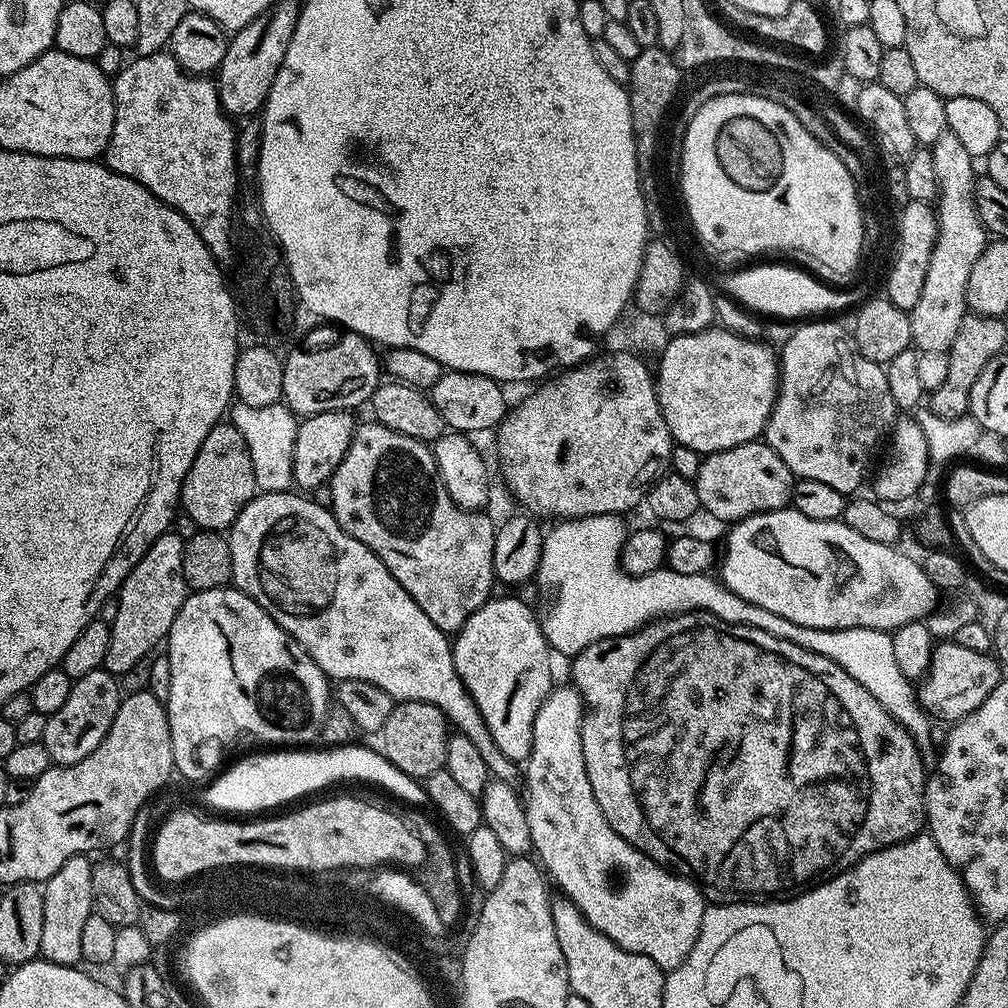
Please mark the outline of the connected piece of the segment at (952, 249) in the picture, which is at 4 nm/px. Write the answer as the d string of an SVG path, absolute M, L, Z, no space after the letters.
M950 131L944 132L942 138L938 138L938 142L930 147L934 158L934 174L938 181L938 199L934 204L936 245L930 254L930 266L926 270L922 294L910 313L912 342L920 352L947 352L954 342L954 334L958 334L958 326L962 326L966 311L966 278L970 278L970 270L974 262L978 262L978 254L982 254L986 229L976 214L974 193L978 172L972 169L974 157Z

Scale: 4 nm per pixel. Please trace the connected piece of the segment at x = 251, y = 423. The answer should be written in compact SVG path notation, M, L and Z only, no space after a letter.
M235 403L229 411L230 422L246 439L254 478L260 492L287 492L293 487L293 448L297 436L297 417L285 403L252 407Z

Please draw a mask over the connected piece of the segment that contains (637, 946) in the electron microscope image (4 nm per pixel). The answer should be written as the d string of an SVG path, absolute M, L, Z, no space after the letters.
M553 687L548 699L538 710L532 735L532 752L522 768L522 799L526 822L530 822L530 838L535 855L551 883L556 883L564 891L561 893L576 905L590 926L603 932L627 952L650 957L661 970L677 968L690 954L698 938L706 901L700 893L700 887L689 877L657 864L633 844L626 843L606 822L594 798L594 790L590 790L590 778L586 778L586 766L582 758L580 727L584 721L584 699L575 687L567 687Z

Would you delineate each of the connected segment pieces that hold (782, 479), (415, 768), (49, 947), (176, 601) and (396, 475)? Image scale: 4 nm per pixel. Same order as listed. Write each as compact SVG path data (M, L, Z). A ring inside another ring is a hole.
M759 439L721 452L709 452L701 459L695 478L700 507L716 520L735 522L759 512L789 507L794 477L768 443Z
M406 700L397 703L393 707L390 718L386 718L386 726L382 733L384 747L382 753L385 759L398 769L405 772L410 777L426 778L434 774L442 767L445 767L448 758L448 737L450 735L450 724L446 719L444 711L441 708L435 708L433 704L418 702L417 700Z
M87 855L72 856L43 885L44 917L42 918L42 946L40 956L55 964L76 966L81 963L82 926L94 910L91 888L93 861Z
M175 531L163 532L146 550L146 554L130 570L118 589L118 616L110 625L110 650L106 650L105 670L119 678L130 666L155 653L172 629L174 618L184 604L186 585L182 574L184 541Z
M375 422L361 423L350 442L350 450L346 450L346 458L342 458L342 462L336 468L336 473L331 478L331 488L332 504L330 503L330 511L332 517L338 522L338 526L342 526L342 530L346 530L346 534L350 534L355 540L366 545L384 563L386 570L390 570L390 574L403 586L406 594L410 594L410 598L414 598L414 602L418 602L422 614L426 614L426 618L430 618L430 622L434 622L434 626L438 626L438 630L442 630L446 634L459 632L460 627L470 618L470 614L474 614L474 610L481 608L493 595L492 584L497 583L494 568L497 528L491 524L490 518L483 511L460 508L452 501L440 477L440 471L431 447L425 441L415 440L406 434L398 434L394 430Z

